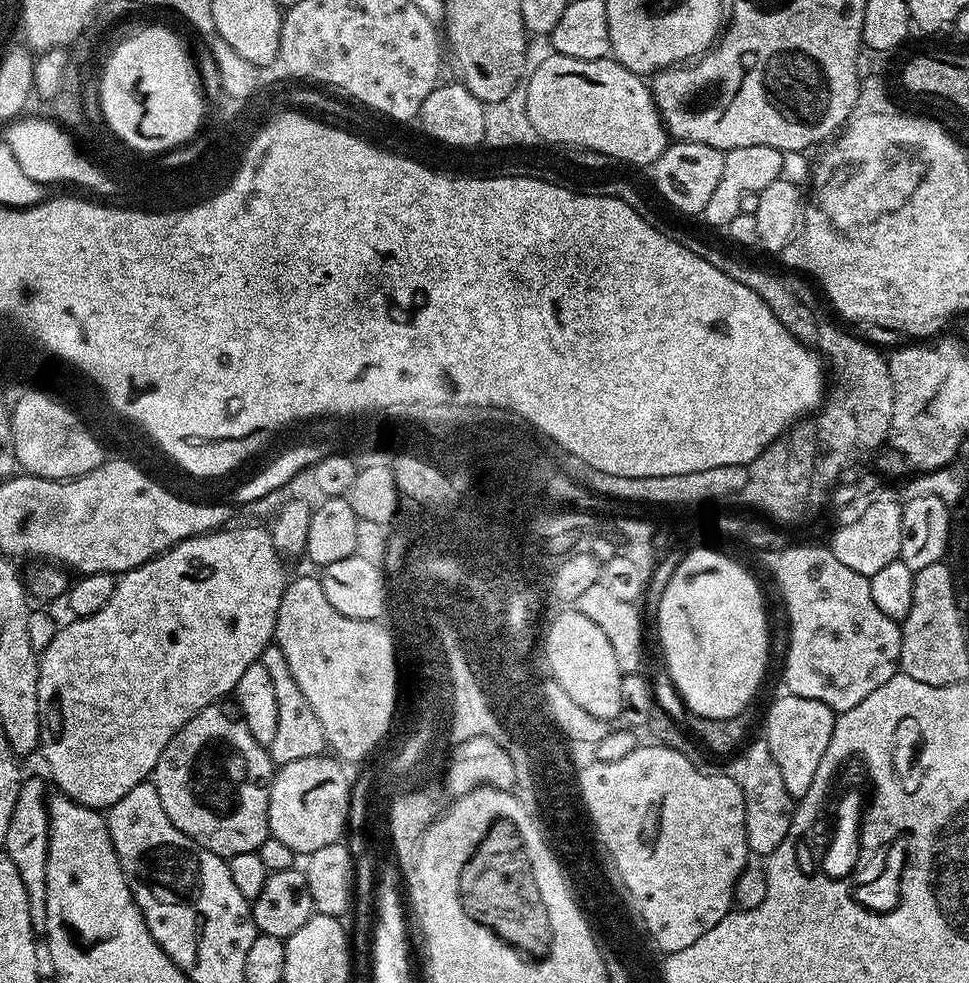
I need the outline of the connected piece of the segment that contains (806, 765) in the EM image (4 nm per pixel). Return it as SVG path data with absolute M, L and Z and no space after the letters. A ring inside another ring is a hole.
M783 695L768 708L768 721L764 724L762 739L770 746L774 762L778 762L778 771L782 774L786 790L790 790L793 801L799 802L806 790L810 790L810 782L814 782L818 762L822 762L826 746L830 746L830 734L834 734L837 713L833 712L830 706L814 698Z

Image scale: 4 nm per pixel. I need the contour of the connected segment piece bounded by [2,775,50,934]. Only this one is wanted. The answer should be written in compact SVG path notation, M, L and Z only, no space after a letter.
M32 776L29 780L28 777L21 779L18 802L14 802L14 815L10 818L10 827L6 829L6 838L2 841L2 851L11 858L14 866L18 866L22 886L26 886L32 929L37 934L43 933L46 926L46 866L48 865L48 835L50 834L49 785L45 777L41 776Z

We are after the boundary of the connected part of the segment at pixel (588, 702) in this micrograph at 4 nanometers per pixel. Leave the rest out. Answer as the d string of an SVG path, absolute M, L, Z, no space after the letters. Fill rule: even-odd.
M578 610L572 612L560 612L548 624L548 633L544 636L544 656L548 659L548 668L551 679L558 682L558 686L566 689L566 694L578 702L578 706L584 707L589 714L594 714L594 718L602 718L609 722L615 721L616 715L624 712L624 703L622 702L622 682L624 676L618 666L618 658L614 658L614 646L610 646L610 638L602 634L586 614Z

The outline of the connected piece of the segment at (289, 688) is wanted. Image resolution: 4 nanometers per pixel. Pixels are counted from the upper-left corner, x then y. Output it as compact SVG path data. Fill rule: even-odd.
M273 642L264 650L262 662L270 673L274 685L274 698L278 701L278 730L274 733L274 742L267 745L268 755L273 765L298 762L298 758L314 758L328 748L328 740L322 730L322 722L318 722L318 714L310 702L306 702L306 694L298 682L294 682L294 674L290 674L290 662L286 662L286 654L282 654L279 644Z

